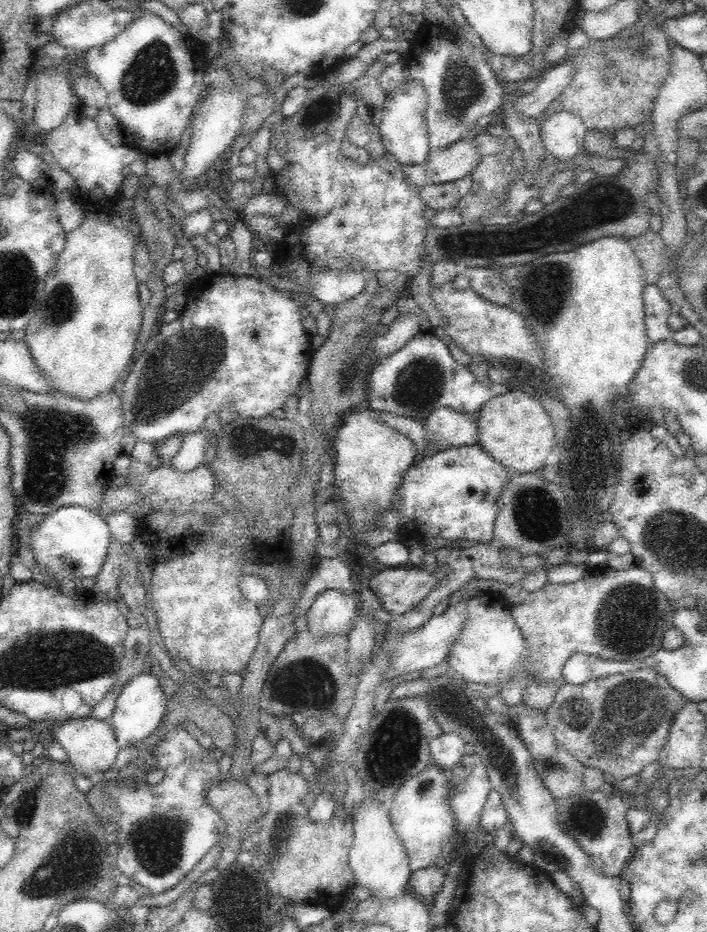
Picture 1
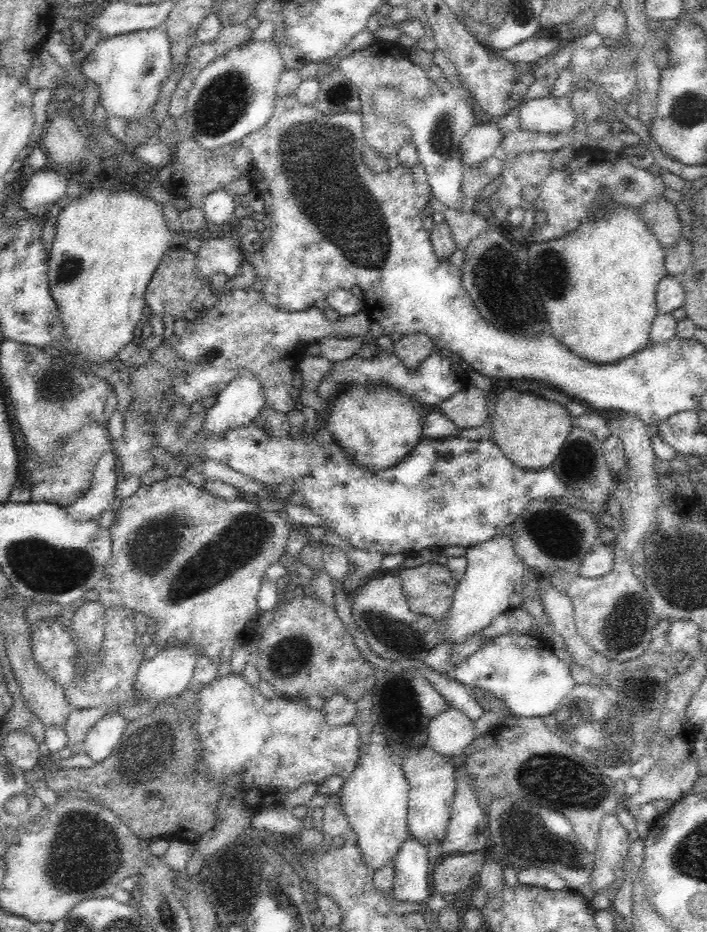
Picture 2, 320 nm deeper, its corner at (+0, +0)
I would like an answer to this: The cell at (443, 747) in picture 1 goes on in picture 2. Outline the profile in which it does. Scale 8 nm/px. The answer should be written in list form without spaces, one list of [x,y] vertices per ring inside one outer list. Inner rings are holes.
[[[450,707],[430,720],[427,747],[442,756],[456,756],[475,740],[474,722],[462,710]]]

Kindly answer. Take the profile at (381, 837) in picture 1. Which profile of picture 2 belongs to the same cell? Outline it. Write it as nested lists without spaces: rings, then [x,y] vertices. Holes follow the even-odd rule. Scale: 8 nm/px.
[[[378,737],[361,754],[352,772],[340,789],[340,805],[348,819],[349,831],[356,835],[356,843],[368,867],[379,869],[396,858],[403,842],[409,837],[407,827],[408,781],[402,767],[392,763],[385,745]]]

